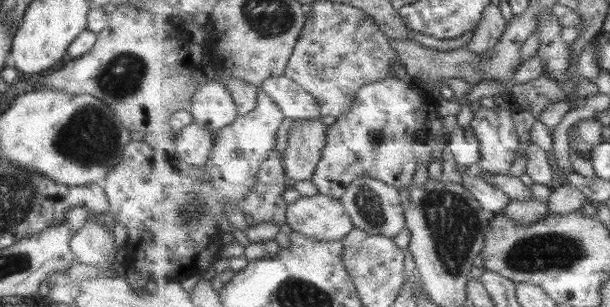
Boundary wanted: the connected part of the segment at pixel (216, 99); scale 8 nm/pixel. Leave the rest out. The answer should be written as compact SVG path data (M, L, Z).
M219 80L199 87L189 109L196 123L214 132L233 124L239 117L237 110L233 95Z

